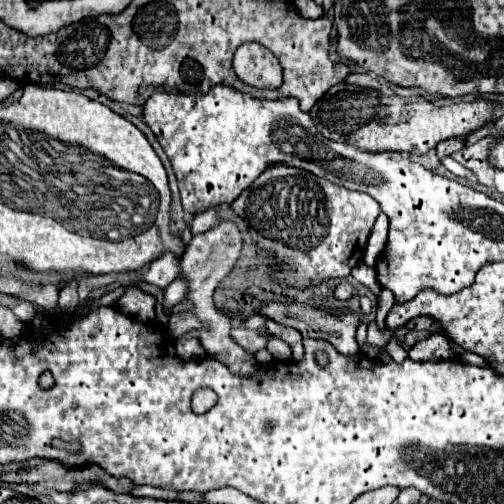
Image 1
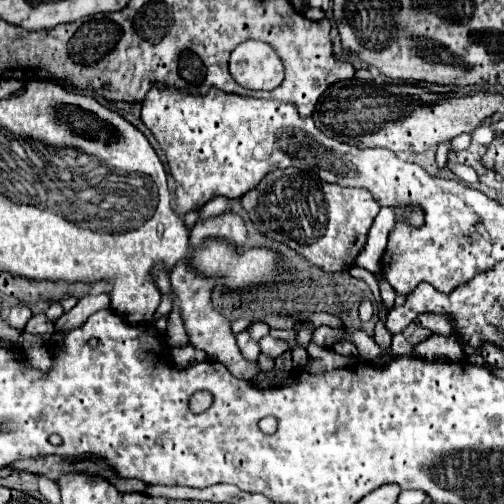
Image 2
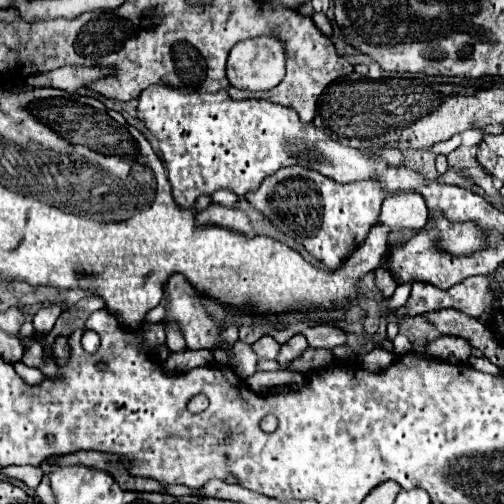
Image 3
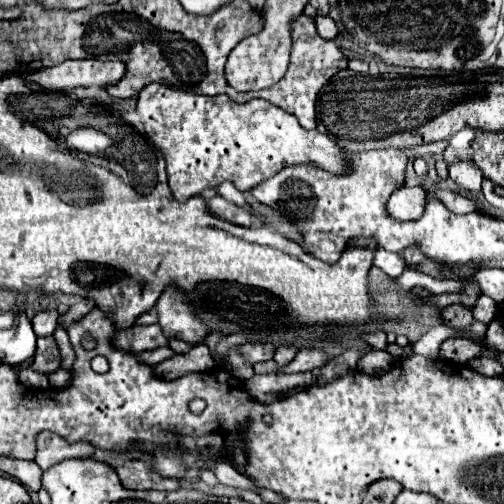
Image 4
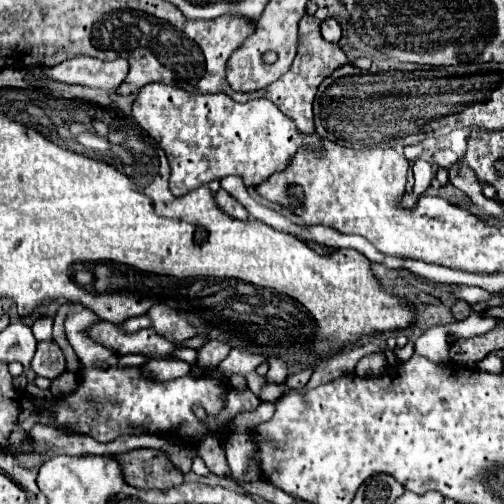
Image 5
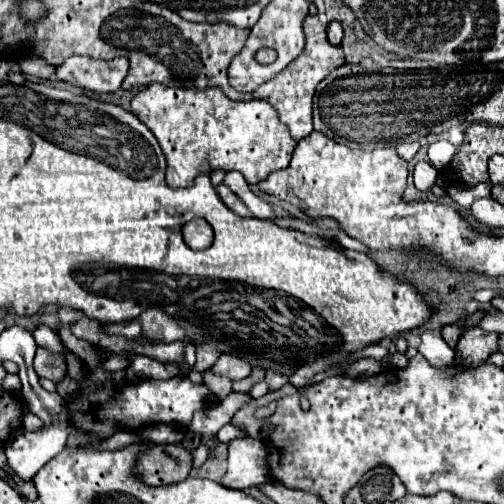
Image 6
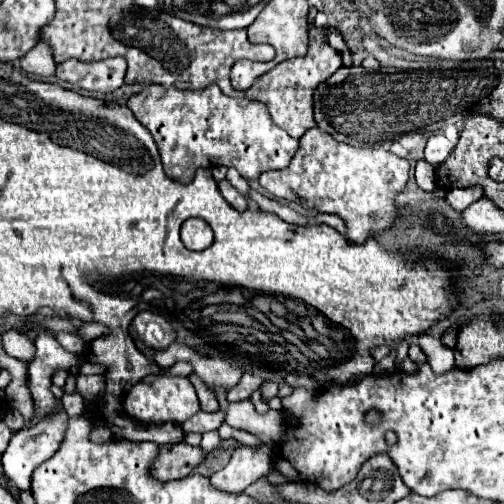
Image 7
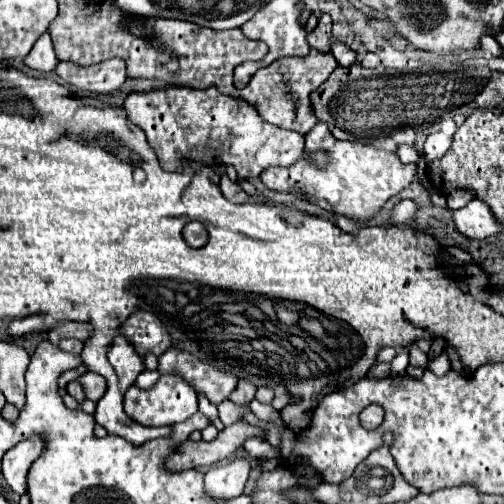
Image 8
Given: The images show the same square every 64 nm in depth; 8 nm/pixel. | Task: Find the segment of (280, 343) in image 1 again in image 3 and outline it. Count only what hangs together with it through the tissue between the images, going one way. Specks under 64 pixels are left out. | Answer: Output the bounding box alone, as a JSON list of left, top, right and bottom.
[252,336,280,358]

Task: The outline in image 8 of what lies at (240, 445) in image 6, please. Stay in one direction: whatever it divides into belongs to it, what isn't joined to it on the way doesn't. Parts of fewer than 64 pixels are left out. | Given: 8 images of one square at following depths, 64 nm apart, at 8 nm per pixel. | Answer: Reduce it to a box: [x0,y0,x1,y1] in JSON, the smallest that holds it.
[204,456,256,500]

